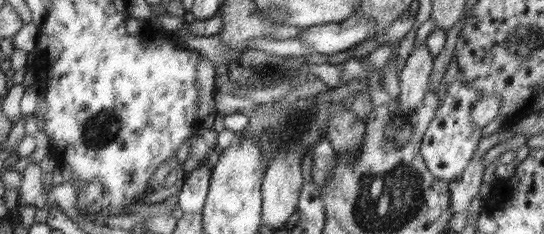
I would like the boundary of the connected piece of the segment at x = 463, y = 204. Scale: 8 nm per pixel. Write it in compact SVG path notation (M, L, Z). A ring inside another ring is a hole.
M485 154L473 156L469 168L465 169L465 172L461 173L457 179L449 181L453 200L453 215L455 212L465 212L471 207L471 201L478 195L477 193L481 188L486 168Z

